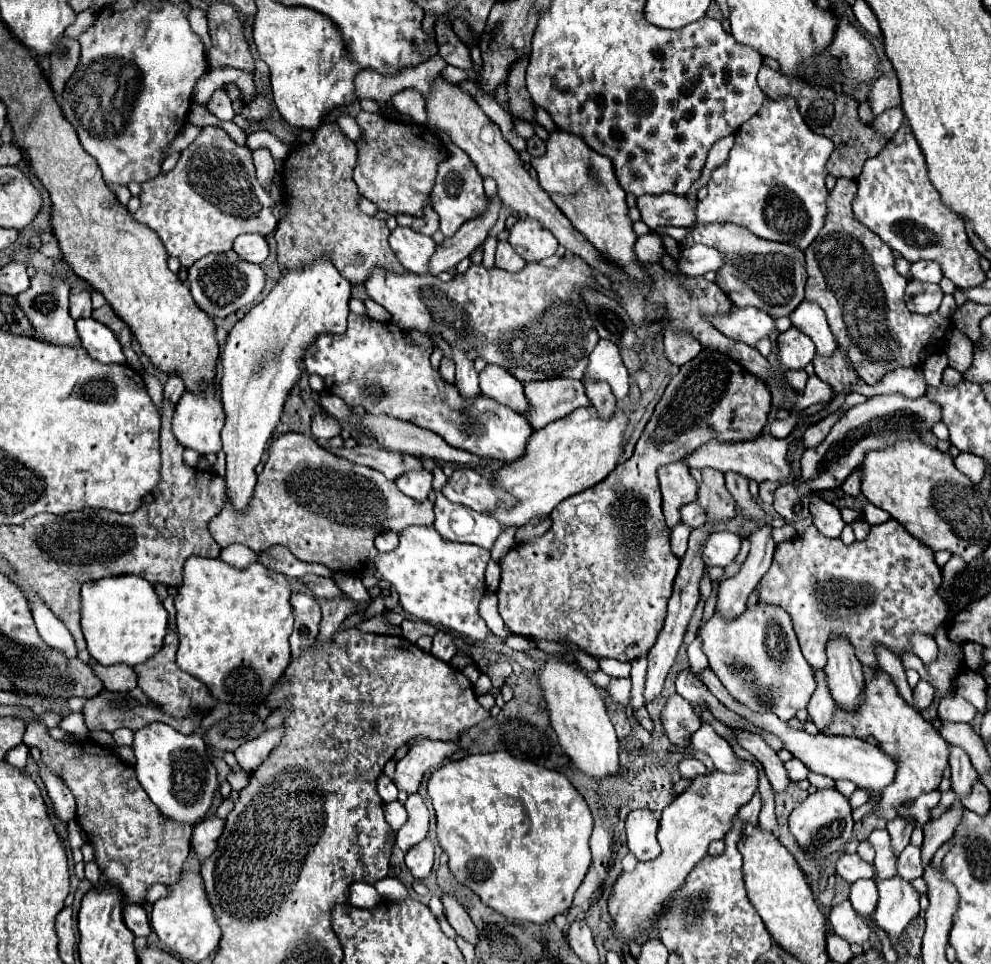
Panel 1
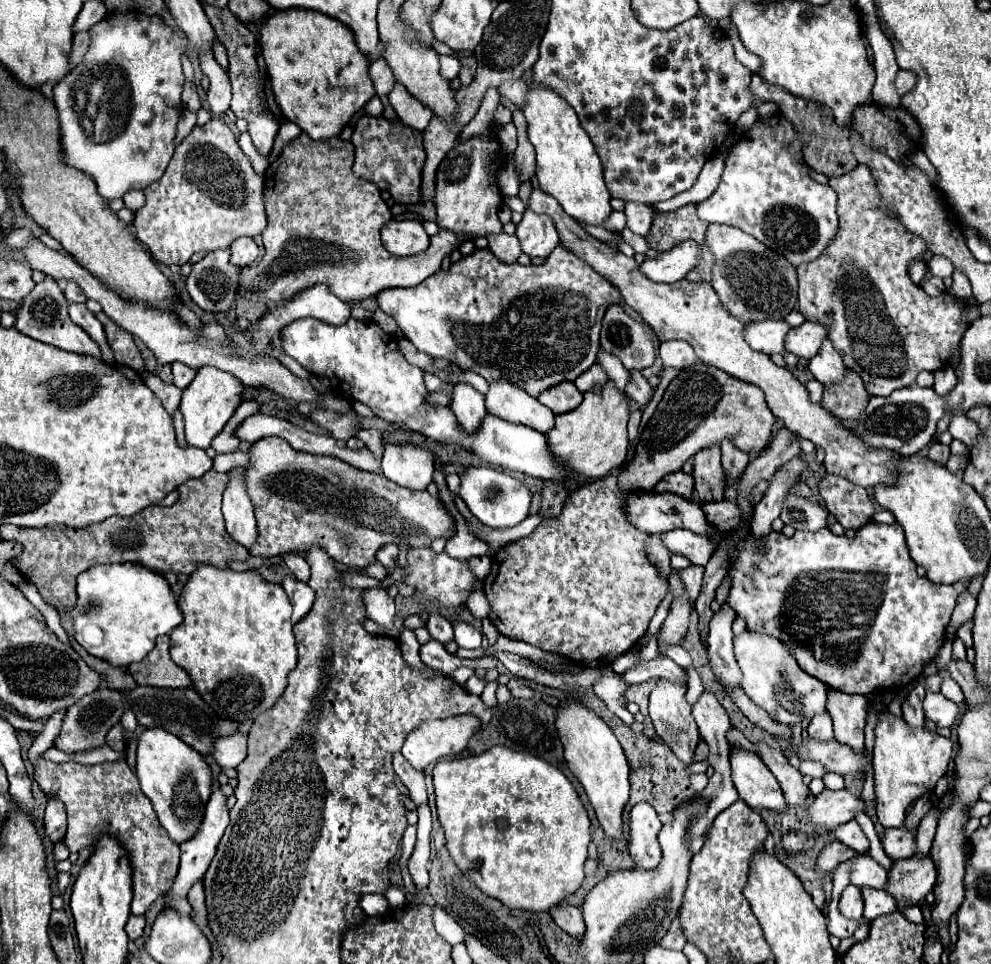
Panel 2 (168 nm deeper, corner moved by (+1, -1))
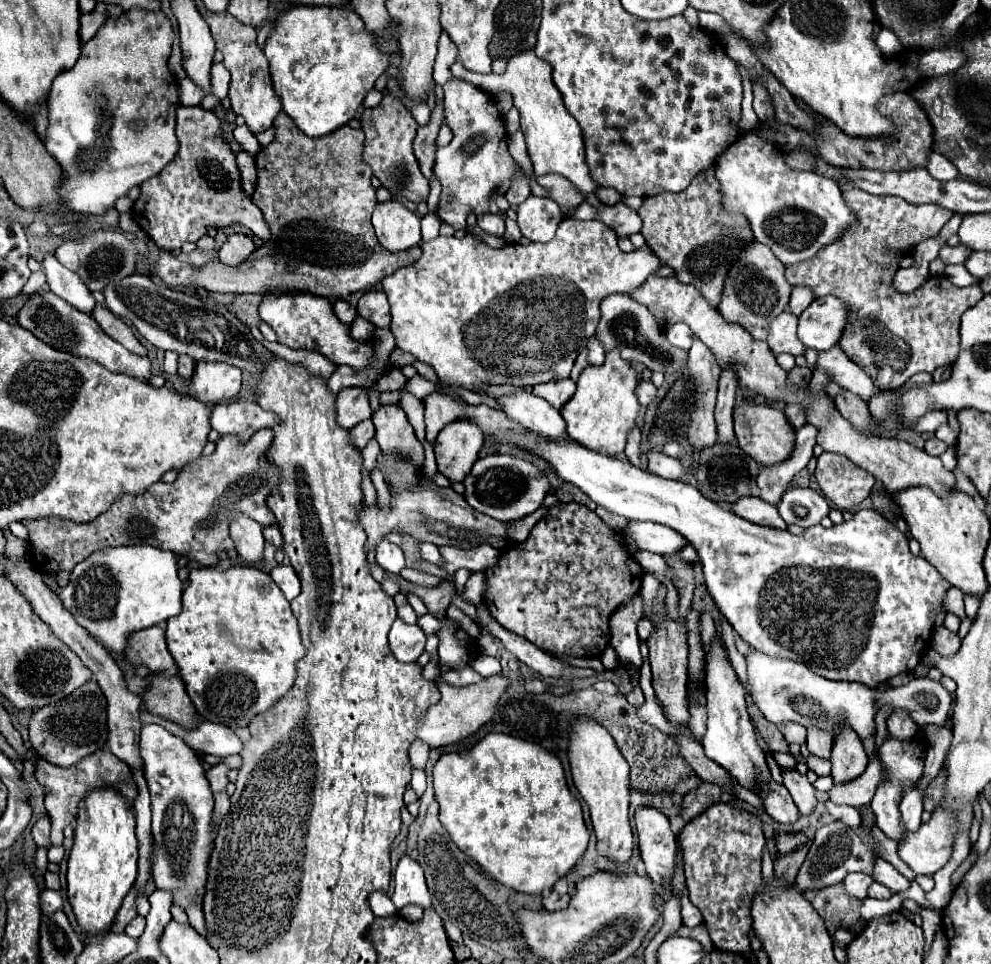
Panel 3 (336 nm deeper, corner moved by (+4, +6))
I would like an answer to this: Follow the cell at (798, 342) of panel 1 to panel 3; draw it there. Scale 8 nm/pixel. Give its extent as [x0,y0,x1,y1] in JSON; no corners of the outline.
[798,297,846,351]

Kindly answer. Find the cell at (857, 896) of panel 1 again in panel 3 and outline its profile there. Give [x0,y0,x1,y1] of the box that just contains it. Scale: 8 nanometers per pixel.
[868,883,892,899]

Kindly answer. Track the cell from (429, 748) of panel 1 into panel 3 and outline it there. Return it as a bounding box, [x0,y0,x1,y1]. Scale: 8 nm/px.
[416,675,508,749]

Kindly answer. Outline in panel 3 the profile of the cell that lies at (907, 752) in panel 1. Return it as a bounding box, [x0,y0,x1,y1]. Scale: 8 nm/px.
[872,735,926,839]

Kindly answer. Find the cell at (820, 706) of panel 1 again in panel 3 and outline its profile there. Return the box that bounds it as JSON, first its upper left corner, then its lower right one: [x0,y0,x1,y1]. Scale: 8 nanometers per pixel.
[808,727,832,759]

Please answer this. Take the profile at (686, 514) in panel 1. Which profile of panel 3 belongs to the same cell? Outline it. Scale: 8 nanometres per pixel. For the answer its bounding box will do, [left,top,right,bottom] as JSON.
[732,497,786,529]

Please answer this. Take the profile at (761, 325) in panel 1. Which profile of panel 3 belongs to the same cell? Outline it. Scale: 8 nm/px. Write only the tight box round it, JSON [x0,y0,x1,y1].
[766,311,806,355]

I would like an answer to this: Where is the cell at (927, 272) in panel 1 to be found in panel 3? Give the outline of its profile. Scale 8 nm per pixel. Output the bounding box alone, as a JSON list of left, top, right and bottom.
[938,245,970,265]

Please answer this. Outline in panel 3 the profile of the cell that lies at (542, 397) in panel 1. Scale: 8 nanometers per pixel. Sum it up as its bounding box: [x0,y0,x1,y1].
[532,379,576,409]

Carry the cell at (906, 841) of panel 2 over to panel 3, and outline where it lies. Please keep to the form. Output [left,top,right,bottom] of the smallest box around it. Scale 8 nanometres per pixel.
[900,789,922,833]

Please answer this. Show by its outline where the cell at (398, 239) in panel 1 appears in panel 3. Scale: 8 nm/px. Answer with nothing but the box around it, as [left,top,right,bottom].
[372,201,420,251]

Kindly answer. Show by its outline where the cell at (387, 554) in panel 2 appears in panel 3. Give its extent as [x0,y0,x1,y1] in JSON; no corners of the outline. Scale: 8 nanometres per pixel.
[376,541,406,573]

